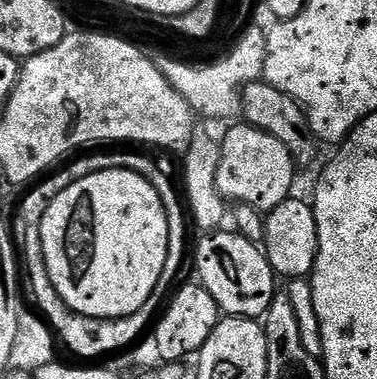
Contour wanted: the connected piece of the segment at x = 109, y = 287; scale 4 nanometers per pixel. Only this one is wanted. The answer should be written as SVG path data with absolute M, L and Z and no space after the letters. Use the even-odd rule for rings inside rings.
M102 169L65 187L65 191L61 191L61 195L57 195L57 199L53 199L53 203L49 203L43 216L43 222L39 224L39 230L41 231L41 247L45 251L49 279L53 283L57 295L61 295L61 299L73 312L86 317L128 317L133 315L138 309L145 307L149 295L153 295L153 287L157 287L157 283L161 279L161 271L165 271L165 255L169 251L169 223L165 215L165 207L151 182L128 169Z

